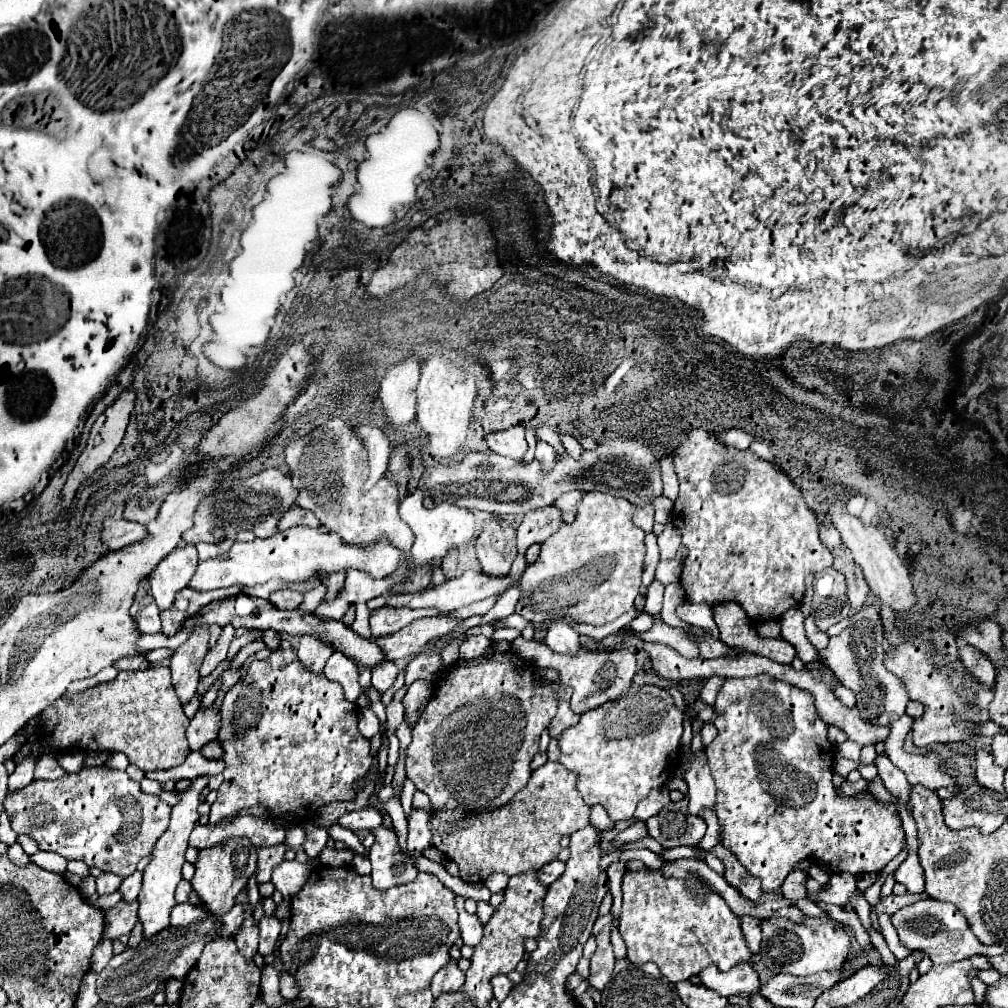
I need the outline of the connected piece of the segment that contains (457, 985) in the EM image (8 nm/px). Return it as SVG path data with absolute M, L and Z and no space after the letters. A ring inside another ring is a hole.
M451 960L447 966L443 966L431 980L431 992L433 996L439 996L443 992L459 992L463 988L465 976L457 968L457 962Z

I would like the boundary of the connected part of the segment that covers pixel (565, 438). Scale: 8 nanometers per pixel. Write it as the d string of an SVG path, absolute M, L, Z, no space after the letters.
M560 434L559 437L567 453L570 456L572 456L574 459L580 460L582 452L584 450L580 445L580 443L575 438L573 438L572 436L569 436L568 434L567 435Z

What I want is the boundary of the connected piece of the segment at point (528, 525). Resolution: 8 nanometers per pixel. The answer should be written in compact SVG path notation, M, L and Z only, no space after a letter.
M553 504L525 514L521 526L517 528L519 554L525 554L532 544L542 544L551 534L555 534L555 530L559 530L557 526L563 524L561 516L563 516L563 510Z

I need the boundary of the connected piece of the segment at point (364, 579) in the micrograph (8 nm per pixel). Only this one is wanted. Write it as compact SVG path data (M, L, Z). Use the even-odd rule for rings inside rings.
M399 570L395 576L385 578L385 580L373 580L369 574L365 572L347 572L347 580L345 580L345 588L339 592L339 596L343 596L349 602L359 602L359 600L371 600L377 598L381 594L387 594L387 590L405 580L405 570Z

